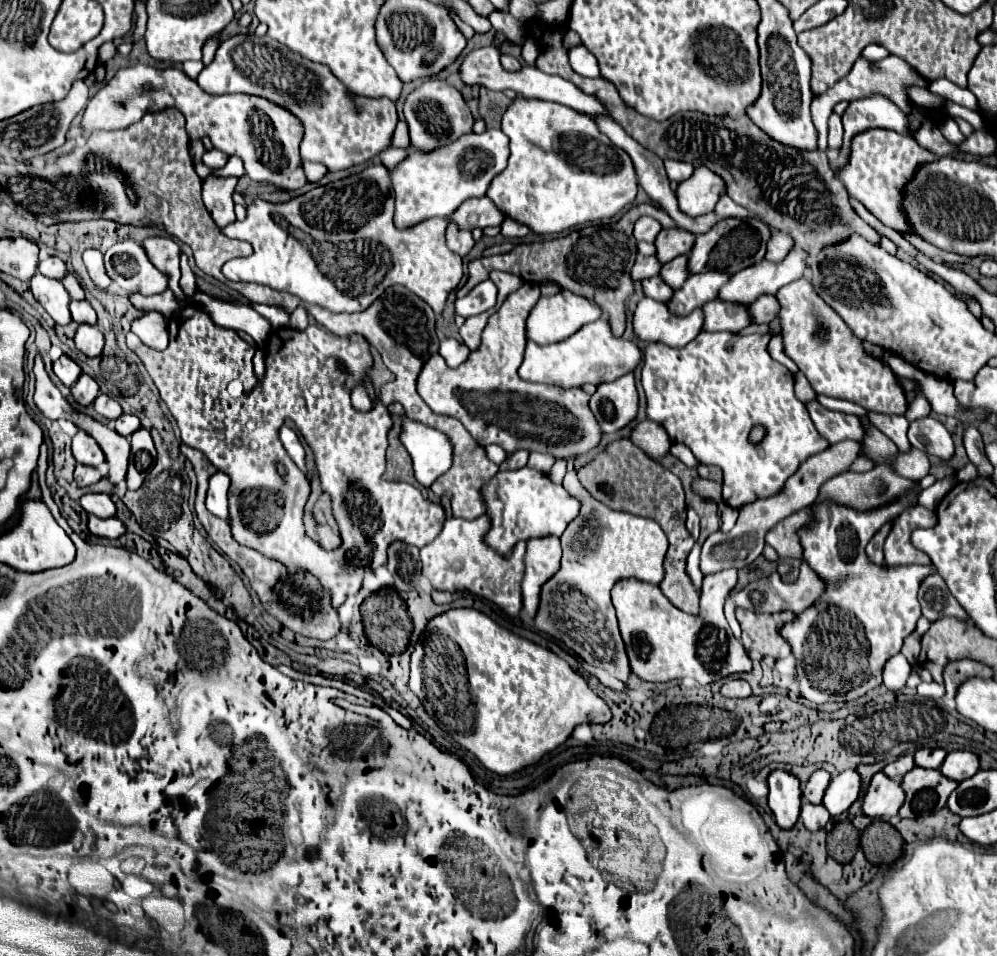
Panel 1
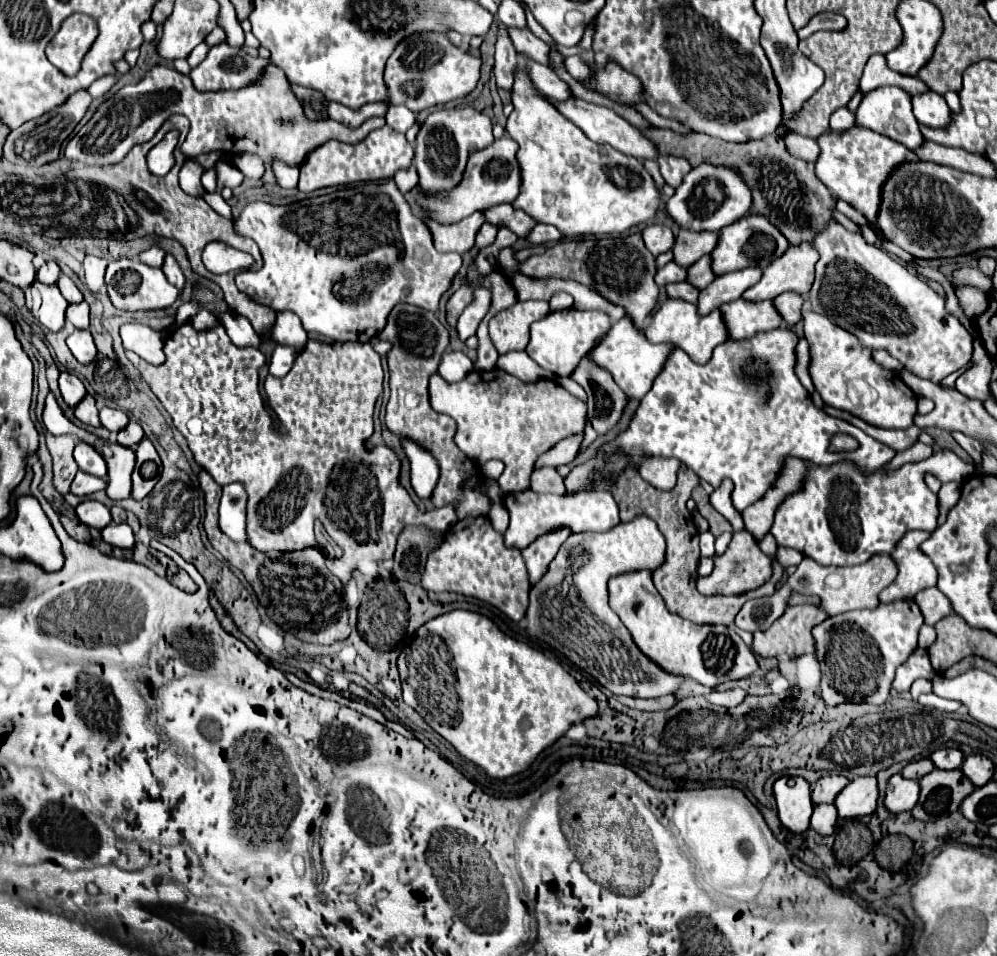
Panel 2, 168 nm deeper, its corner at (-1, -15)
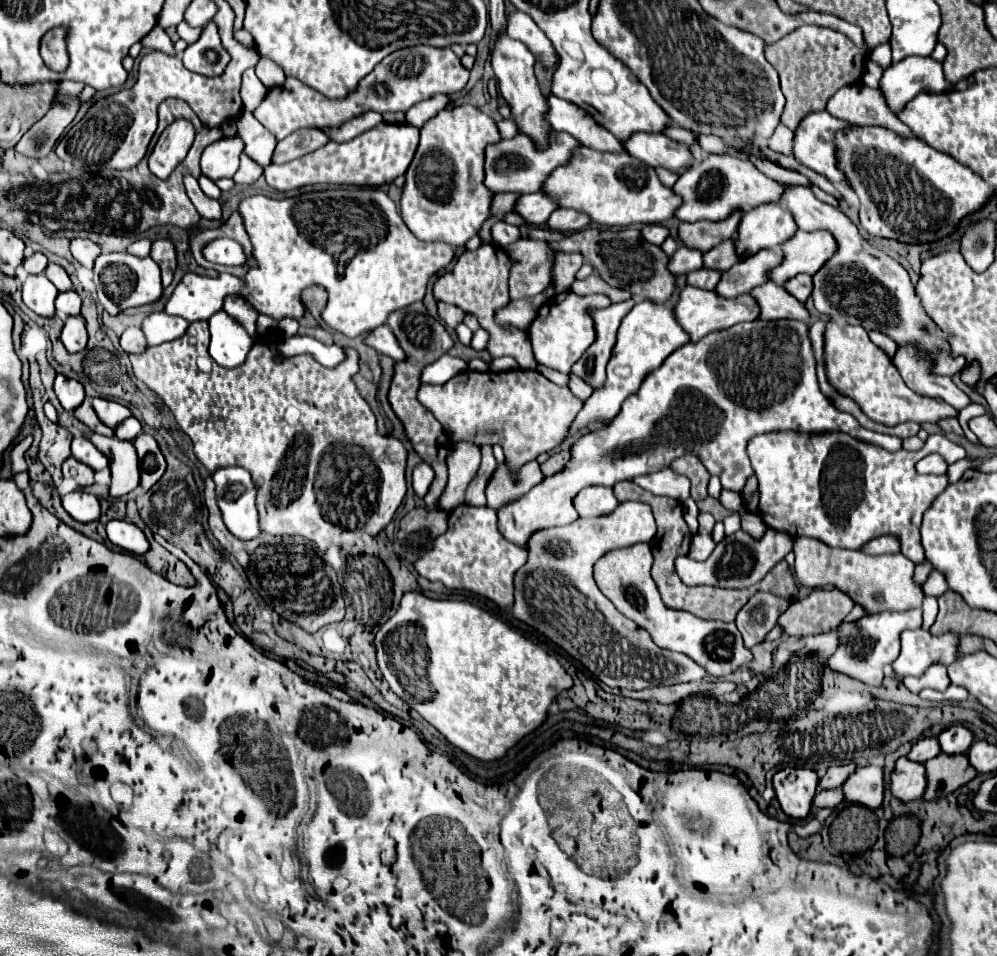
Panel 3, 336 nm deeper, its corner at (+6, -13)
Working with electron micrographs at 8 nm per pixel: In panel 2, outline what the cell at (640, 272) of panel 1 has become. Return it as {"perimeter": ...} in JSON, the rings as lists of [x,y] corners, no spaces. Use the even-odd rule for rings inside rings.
{"perimeter":[[[673,261],[667,263],[665,267],[661,267],[655,275],[655,283],[659,283],[659,287],[665,287],[667,283],[677,283],[677,281],[683,281],[687,275],[687,269],[685,267],[679,267],[675,265]]]}

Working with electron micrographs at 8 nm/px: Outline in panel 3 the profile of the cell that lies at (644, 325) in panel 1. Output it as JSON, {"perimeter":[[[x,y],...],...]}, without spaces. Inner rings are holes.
{"perimeter":[[[690,285],[680,293],[680,301],[676,303],[674,311],[676,311],[678,323],[684,327],[684,331],[688,331],[692,341],[700,341],[704,335],[712,331],[728,329],[742,321],[754,321],[760,315],[760,307],[756,305],[756,299],[752,295],[740,295],[734,299],[726,299],[726,297],[720,297],[716,291],[696,289]]]}

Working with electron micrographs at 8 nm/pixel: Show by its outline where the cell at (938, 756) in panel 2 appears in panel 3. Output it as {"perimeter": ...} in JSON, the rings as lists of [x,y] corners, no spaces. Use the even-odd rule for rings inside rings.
{"perimeter":[[[952,725],[944,729],[938,739],[940,739],[940,747],[944,753],[958,755],[958,753],[968,753],[974,741],[974,733],[964,725]]]}

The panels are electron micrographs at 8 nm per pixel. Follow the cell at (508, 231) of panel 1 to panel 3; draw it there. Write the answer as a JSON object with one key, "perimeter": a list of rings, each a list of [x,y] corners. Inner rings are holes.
{"perimeter":[[[556,209],[550,219],[548,219],[548,227],[554,229],[554,231],[562,231],[562,233],[572,233],[572,231],[580,231],[584,227],[588,227],[590,223],[590,217],[582,211],[576,211],[576,209]]]}

